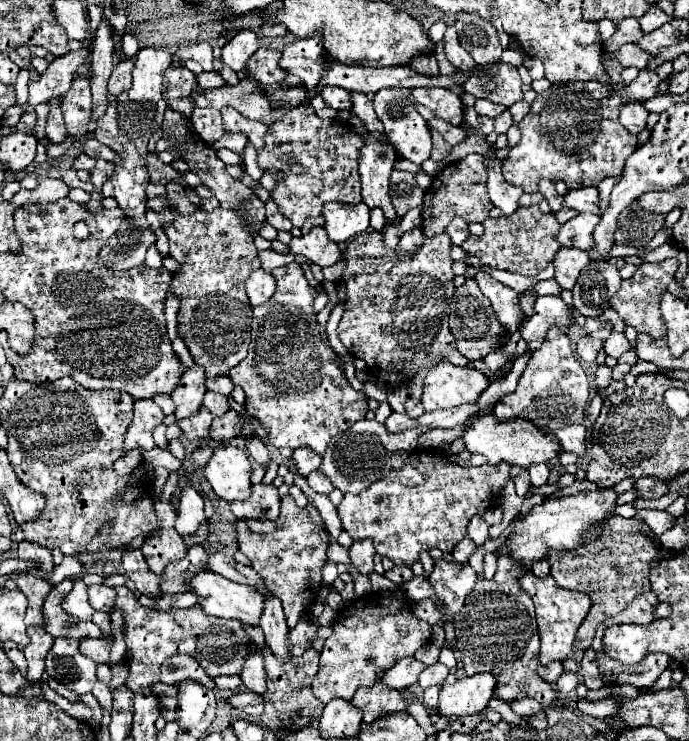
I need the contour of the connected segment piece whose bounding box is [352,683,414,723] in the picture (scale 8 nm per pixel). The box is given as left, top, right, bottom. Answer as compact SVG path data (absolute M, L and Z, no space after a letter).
M376 683L374 687L366 687L366 689L358 689L354 693L354 699L352 703L356 707L362 709L364 713L364 723L372 723L380 717L380 713L384 711L390 711L390 713L396 713L396 711L406 711L406 705L408 701L414 699L414 695L410 695L408 689L390 689L390 687L384 687L382 683Z

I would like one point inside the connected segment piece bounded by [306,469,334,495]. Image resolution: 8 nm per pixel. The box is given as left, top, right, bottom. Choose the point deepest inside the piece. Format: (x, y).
(318, 482)

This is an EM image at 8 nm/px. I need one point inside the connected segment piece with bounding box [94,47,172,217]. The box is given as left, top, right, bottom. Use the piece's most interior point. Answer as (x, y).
(126, 129)

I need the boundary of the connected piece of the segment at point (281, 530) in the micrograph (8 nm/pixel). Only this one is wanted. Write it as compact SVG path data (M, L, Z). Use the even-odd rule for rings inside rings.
M290 495L282 499L282 515L278 519L278 531L270 535L256 535L246 527L244 521L238 521L238 547L250 559L252 569L262 577L270 593L282 599L288 627L294 629L298 621L312 617L312 607L320 597L322 567L326 563L330 535L324 529L322 517L316 507L308 505L308 509L298 509Z

